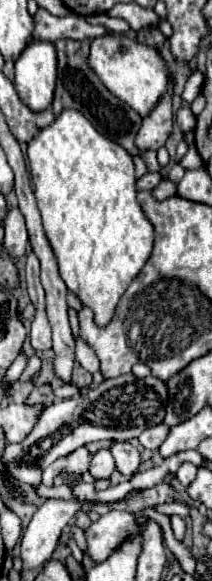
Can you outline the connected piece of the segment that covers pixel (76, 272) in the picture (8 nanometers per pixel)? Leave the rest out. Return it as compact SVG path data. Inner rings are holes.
M64 110L52 126L40 130L38 136L28 142L28 160L42 224L56 254L60 278L68 290L80 298L82 306L88 306L94 312L94 322L100 328L106 328L114 316L118 300L146 264L154 244L154 228L136 200L132 156L116 142L98 134L98 130L86 122L86 116L76 110Z

